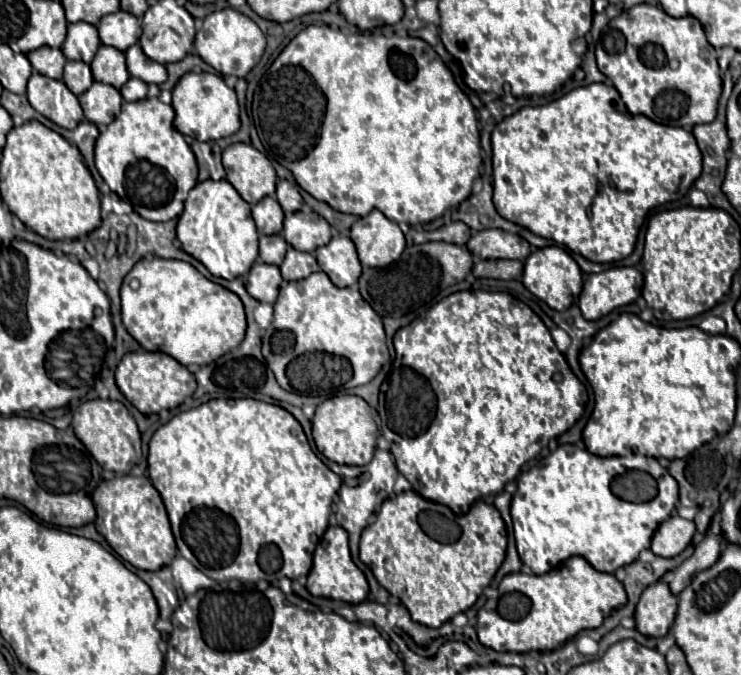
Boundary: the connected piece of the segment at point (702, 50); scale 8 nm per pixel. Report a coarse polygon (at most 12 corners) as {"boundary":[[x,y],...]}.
{"boundary":[[637,4],[597,42],[631,114],[713,122],[717,52],[693,16]]}

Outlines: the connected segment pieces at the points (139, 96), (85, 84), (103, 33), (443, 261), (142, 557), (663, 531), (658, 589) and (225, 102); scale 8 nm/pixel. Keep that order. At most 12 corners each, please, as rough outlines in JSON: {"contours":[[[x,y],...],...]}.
{"contours":[[[129,78],[121,88],[127,102],[143,100],[147,84],[139,78]],[[65,64],[63,82],[77,96],[93,84],[90,65]],[[125,10],[97,24],[105,46],[125,52],[141,36],[139,20]],[[449,242],[365,266],[361,296],[391,338],[473,268]],[[145,476],[93,492],[95,527],[141,570],[175,558],[163,500]],[[673,514],[655,530],[651,550],[673,558],[691,544],[695,524]],[[667,582],[647,586],[635,610],[637,630],[665,636],[677,614]],[[217,74],[173,88],[175,130],[199,142],[239,130],[237,94]]]}

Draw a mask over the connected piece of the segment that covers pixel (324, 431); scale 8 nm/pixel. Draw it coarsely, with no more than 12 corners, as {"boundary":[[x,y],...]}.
{"boundary":[[347,393],[313,416],[313,440],[337,464],[373,458],[369,404]]}

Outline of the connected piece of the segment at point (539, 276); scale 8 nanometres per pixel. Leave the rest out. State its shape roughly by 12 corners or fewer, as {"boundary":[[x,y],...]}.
{"boundary":[[563,248],[525,260],[523,284],[553,310],[567,310],[583,276]]}

